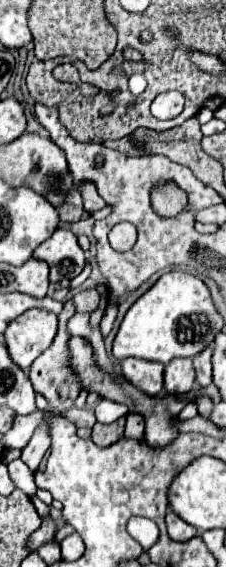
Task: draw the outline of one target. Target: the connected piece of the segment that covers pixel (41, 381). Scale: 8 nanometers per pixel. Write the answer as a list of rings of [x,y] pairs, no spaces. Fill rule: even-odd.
[[[68,299],[64,303],[64,309],[62,313],[58,315],[58,335],[54,339],[54,343],[50,345],[50,349],[40,355],[32,367],[30,367],[30,381],[32,381],[32,387],[36,393],[44,395],[46,401],[48,401],[48,407],[42,411],[44,415],[58,415],[62,417],[72,405],[74,405],[74,399],[78,397],[80,393],[80,387],[78,387],[78,375],[74,375],[74,367],[70,367],[70,351],[68,351],[68,341],[70,341],[70,333],[68,333],[68,319],[76,313],[74,309],[74,301]]]

